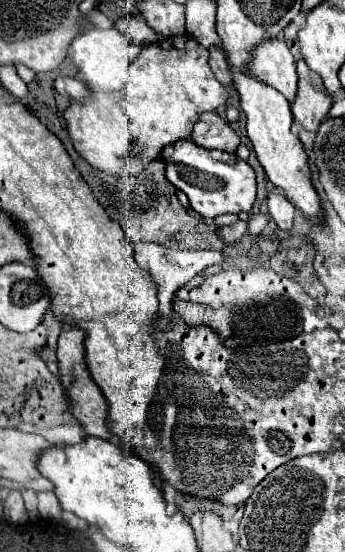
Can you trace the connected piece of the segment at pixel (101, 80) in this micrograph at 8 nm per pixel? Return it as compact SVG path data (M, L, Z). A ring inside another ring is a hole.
M84 28L72 40L72 46L70 46L70 52L68 52L68 60L72 60L72 64L78 68L78 72L84 76L84 82L92 90L110 92L110 90L120 90L124 86L126 70L136 60L140 50L142 50L140 44L132 42L126 34L120 34L114 28L110 28L110 30Z

